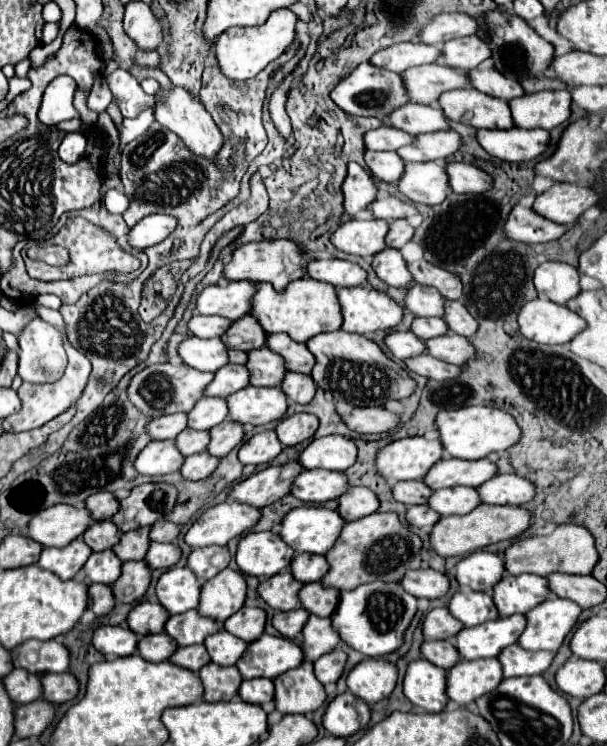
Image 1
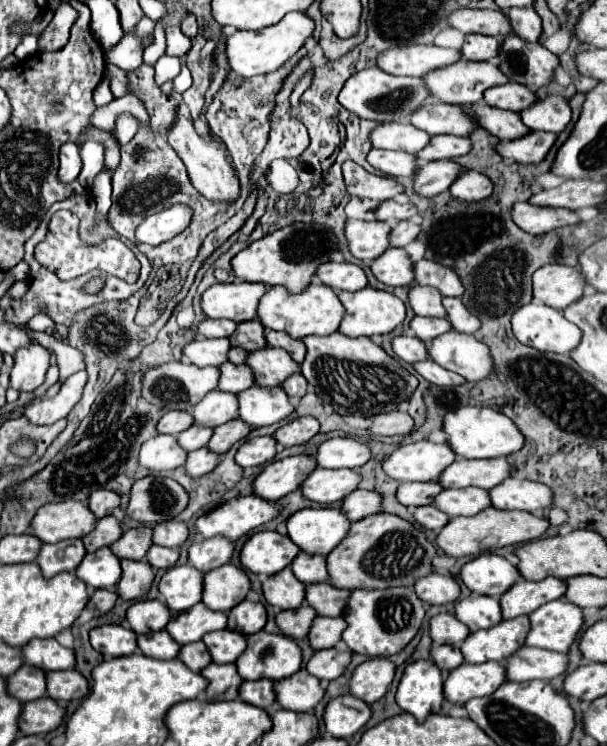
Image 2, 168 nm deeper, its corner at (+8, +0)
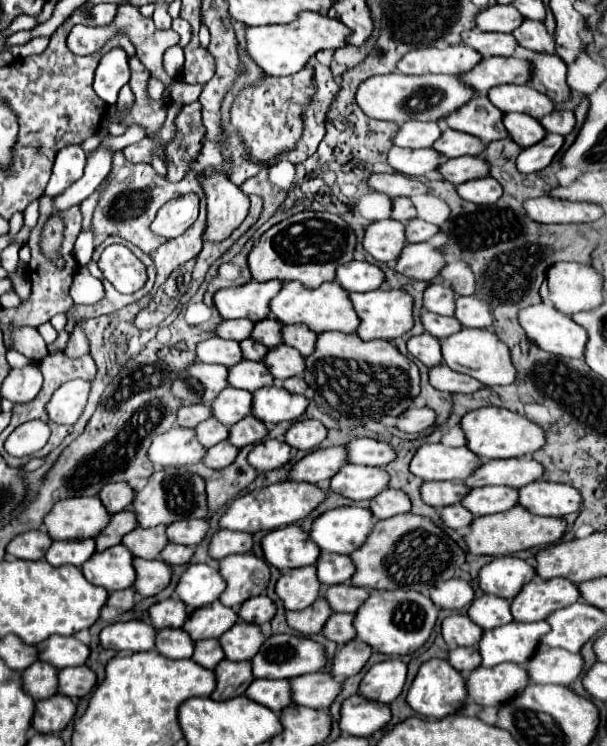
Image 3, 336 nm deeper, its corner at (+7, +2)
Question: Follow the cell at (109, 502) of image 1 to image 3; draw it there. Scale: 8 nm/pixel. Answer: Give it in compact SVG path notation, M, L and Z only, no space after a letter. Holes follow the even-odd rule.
M125 482L107 484L99 492L99 498L101 498L101 502L103 502L103 506L107 508L109 514L117 514L133 502L133 488L129 488Z

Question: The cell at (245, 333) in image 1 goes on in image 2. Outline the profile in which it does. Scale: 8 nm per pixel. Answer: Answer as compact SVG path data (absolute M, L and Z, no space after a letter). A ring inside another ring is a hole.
M254 318L254 320L250 320L250 322L238 324L236 332L230 336L230 342L232 342L232 346L244 348L244 350L248 350L248 352L254 352L254 350L264 348L264 346L266 346L266 338L264 338L262 322Z

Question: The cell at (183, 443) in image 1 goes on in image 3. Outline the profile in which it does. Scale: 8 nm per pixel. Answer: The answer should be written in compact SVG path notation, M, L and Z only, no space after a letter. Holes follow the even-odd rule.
M209 418L209 420L201 422L199 426L195 426L195 434L197 434L197 440L201 442L201 446L211 448L227 438L229 428L223 426L221 422L217 422L215 418Z

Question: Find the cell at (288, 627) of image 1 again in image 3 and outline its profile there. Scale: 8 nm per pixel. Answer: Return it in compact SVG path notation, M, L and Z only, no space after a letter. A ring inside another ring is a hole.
M317 598L309 608L299 610L299 612L285 612L289 628L297 630L303 636L319 634L321 628L325 626L327 618L331 616L331 608L327 606L325 598Z

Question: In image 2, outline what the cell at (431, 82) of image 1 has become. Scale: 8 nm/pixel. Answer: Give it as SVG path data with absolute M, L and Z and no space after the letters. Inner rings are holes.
M458 60L446 68L438 68L424 76L430 96L438 102L470 106L482 100L484 90L508 82L500 68L490 62Z

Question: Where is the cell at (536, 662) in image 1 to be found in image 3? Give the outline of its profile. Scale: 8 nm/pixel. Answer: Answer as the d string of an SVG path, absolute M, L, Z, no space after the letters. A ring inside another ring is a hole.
M539 648L525 664L527 676L537 684L569 686L583 670L581 654L559 648Z

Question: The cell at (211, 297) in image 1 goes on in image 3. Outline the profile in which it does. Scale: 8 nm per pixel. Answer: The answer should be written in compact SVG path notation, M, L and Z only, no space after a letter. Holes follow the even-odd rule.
M251 280L241 286L217 290L213 300L223 320L247 318L259 322L269 316L269 300L279 290L281 290L279 280L269 280L269 282Z

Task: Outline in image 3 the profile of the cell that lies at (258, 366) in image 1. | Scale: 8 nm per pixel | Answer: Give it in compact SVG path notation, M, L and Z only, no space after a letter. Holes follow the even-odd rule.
M285 344L271 348L265 354L263 364L269 368L277 382L283 382L291 376L299 376L305 370L305 358L299 352L295 352L295 348L289 348Z

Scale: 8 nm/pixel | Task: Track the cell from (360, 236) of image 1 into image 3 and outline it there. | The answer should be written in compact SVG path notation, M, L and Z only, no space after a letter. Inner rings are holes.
M377 220L365 228L361 240L365 252L369 252L379 262L391 262L399 256L399 250L405 246L405 226L397 220Z

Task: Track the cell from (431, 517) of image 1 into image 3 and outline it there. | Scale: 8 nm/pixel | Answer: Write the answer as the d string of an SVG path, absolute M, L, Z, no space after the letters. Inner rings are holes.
M453 504L453 506L445 506L439 510L441 512L441 520L445 522L445 526L453 528L453 530L463 530L471 524L473 520L473 514L469 510L465 510L463 506L459 504Z

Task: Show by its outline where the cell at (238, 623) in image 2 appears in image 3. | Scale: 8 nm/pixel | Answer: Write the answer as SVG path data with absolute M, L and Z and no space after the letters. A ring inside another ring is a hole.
M253 596L241 604L237 614L239 614L239 620L261 626L275 616L275 610L277 610L275 604L267 596Z

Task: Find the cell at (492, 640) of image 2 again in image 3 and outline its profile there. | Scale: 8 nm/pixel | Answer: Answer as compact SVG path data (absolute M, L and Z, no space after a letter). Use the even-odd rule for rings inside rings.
M509 622L505 626L485 630L479 642L483 666L501 662L525 664L537 650L539 638L547 632L545 622Z

